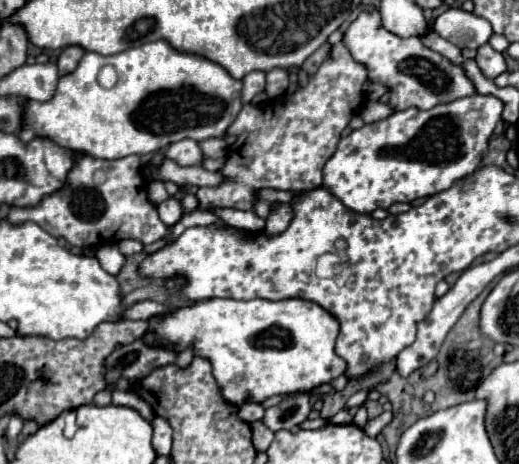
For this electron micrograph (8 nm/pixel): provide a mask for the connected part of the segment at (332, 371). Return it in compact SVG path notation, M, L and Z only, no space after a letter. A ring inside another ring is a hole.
M209 298L195 302L191 306L175 308L167 314L157 314L149 318L149 328L143 332L141 340L147 346L167 346L175 352L193 348L193 354L205 358L213 366L213 376L217 380L219 392L225 402L241 406L243 402L263 404L267 398L277 394L289 394L299 390L311 390L345 372L345 360L335 354L335 338L339 334L337 320L323 310L319 304L285 298L279 302L271 300L229 300L229 298Z

